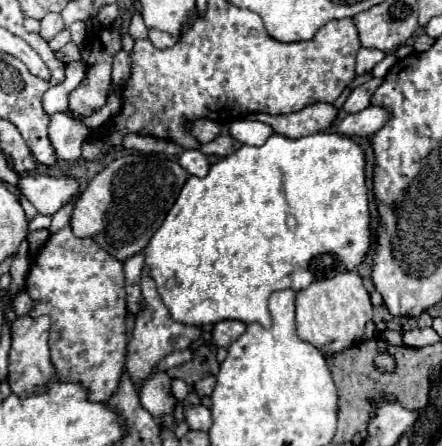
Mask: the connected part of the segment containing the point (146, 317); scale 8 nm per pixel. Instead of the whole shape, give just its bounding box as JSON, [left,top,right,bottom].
[126,265,202,383]

